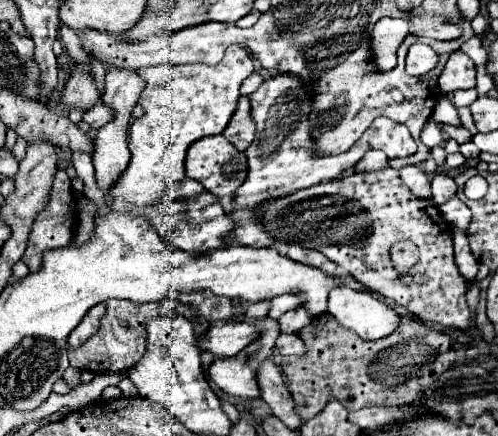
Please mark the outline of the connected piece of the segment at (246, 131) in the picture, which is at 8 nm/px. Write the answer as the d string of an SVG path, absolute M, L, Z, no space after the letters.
M240 97L238 99L238 107L226 127L226 131L222 133L238 151L246 151L246 147L252 143L254 139L254 121L250 119L250 101L248 97Z

